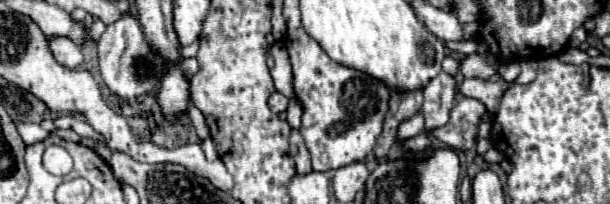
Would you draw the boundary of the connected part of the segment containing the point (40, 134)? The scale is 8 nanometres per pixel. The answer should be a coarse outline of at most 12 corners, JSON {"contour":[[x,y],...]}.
{"contour":[[16,123],[26,145],[48,137],[36,123]]}

